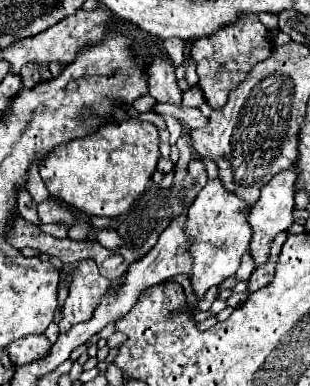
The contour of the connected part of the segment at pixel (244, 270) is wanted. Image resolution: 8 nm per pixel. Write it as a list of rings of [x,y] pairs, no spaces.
[[[243,254],[243,258],[241,258],[241,266],[239,266],[239,270],[231,276],[231,278],[227,278],[219,288],[227,288],[227,290],[231,290],[237,282],[243,282],[243,280],[249,280],[249,276],[251,276],[251,272],[255,270],[255,262],[251,262],[251,254]]]

